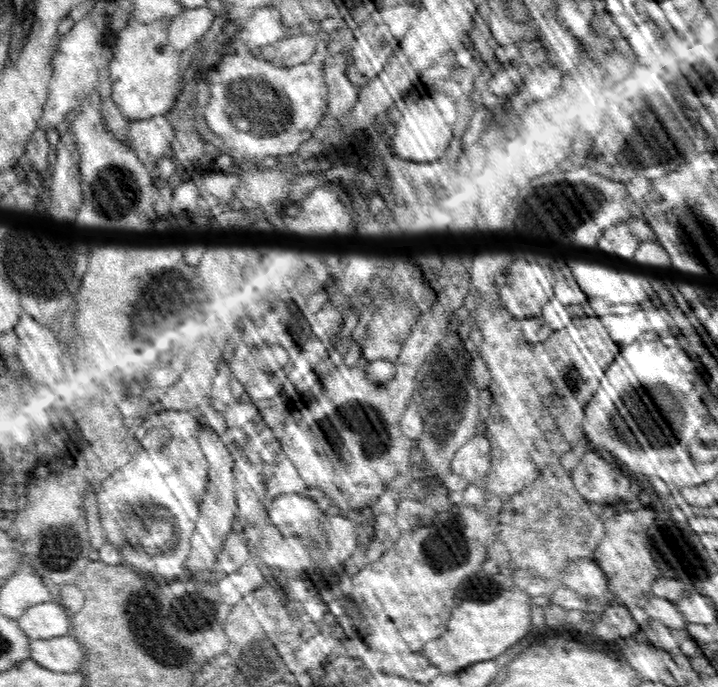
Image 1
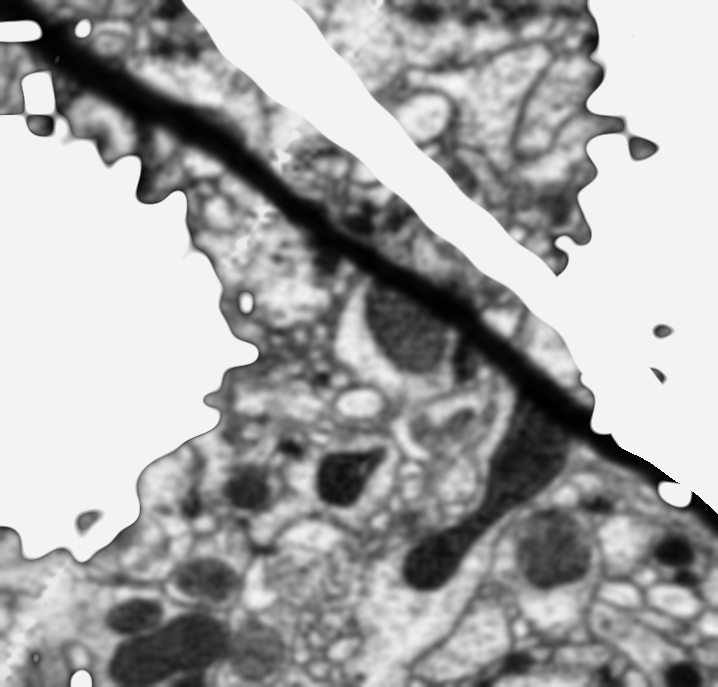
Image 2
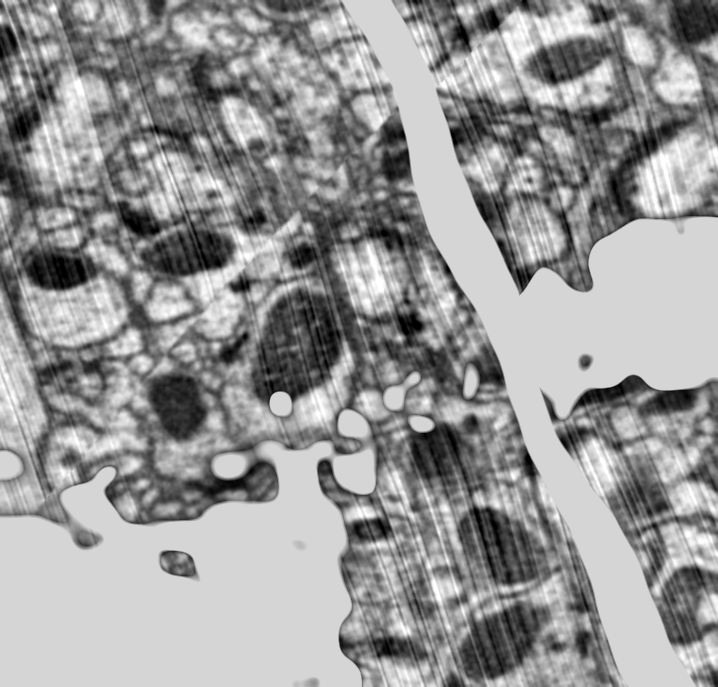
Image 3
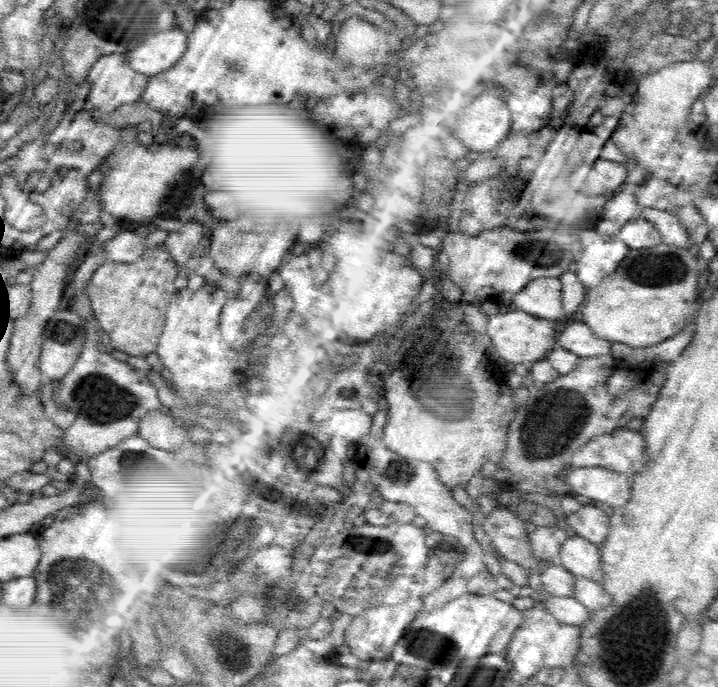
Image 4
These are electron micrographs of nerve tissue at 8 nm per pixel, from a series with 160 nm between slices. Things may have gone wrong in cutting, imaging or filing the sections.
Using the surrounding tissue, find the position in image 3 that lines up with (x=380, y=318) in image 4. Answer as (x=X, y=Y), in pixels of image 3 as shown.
(x=358, y=307)

